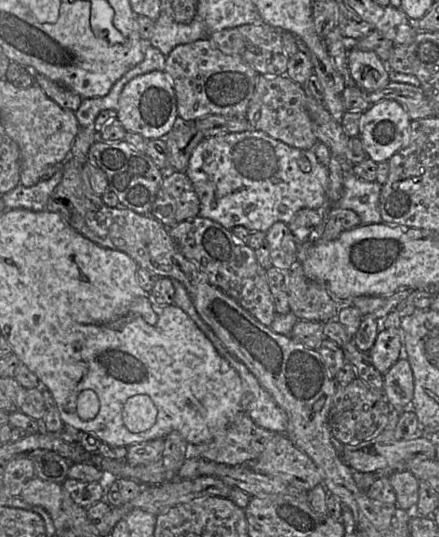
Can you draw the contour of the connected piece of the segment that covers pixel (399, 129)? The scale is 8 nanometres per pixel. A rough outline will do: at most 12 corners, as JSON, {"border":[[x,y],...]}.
{"border":[[397,101],[372,104],[359,137],[388,161],[408,145],[411,118]]}

